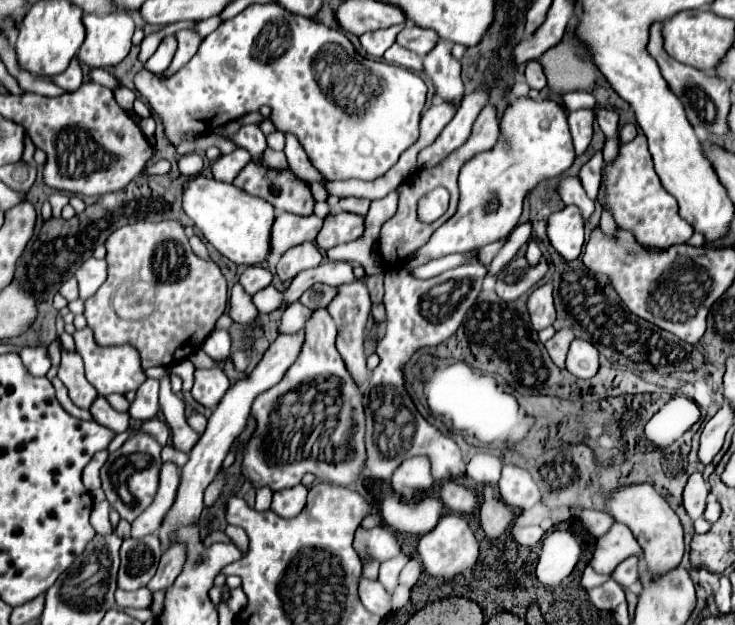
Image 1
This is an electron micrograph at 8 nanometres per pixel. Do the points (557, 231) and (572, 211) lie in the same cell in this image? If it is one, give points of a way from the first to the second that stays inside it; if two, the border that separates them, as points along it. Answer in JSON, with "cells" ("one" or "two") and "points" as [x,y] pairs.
{"cells":"one","points":[[565,217]]}

